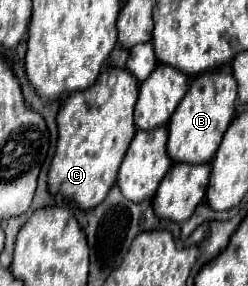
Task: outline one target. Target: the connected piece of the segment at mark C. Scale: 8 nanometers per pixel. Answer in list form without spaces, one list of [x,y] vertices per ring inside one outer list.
[[[105,69],[89,89],[71,93],[57,113],[59,141],[49,169],[51,193],[73,199],[81,209],[93,209],[103,201],[117,181],[119,165],[137,131],[133,123],[137,95],[139,81],[127,69]]]

